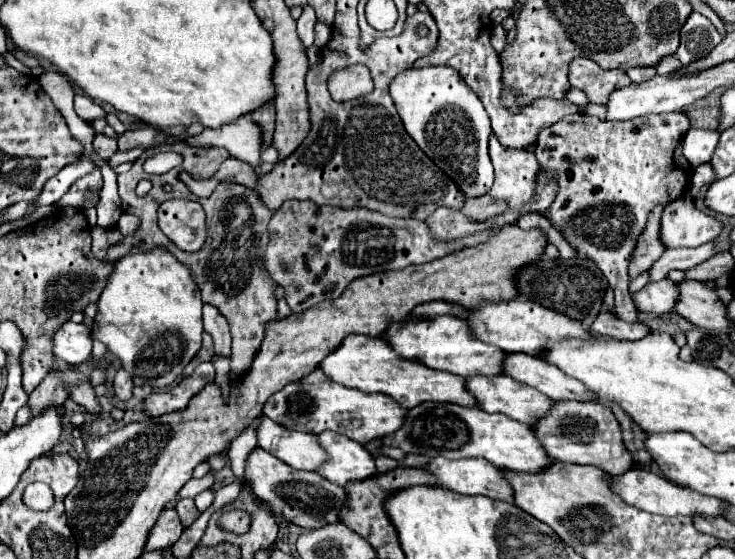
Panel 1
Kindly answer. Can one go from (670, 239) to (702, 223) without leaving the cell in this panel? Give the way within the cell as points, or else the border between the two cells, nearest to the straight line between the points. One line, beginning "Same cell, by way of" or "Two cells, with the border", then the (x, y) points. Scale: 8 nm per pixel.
Same cell, by way of (690, 224)

